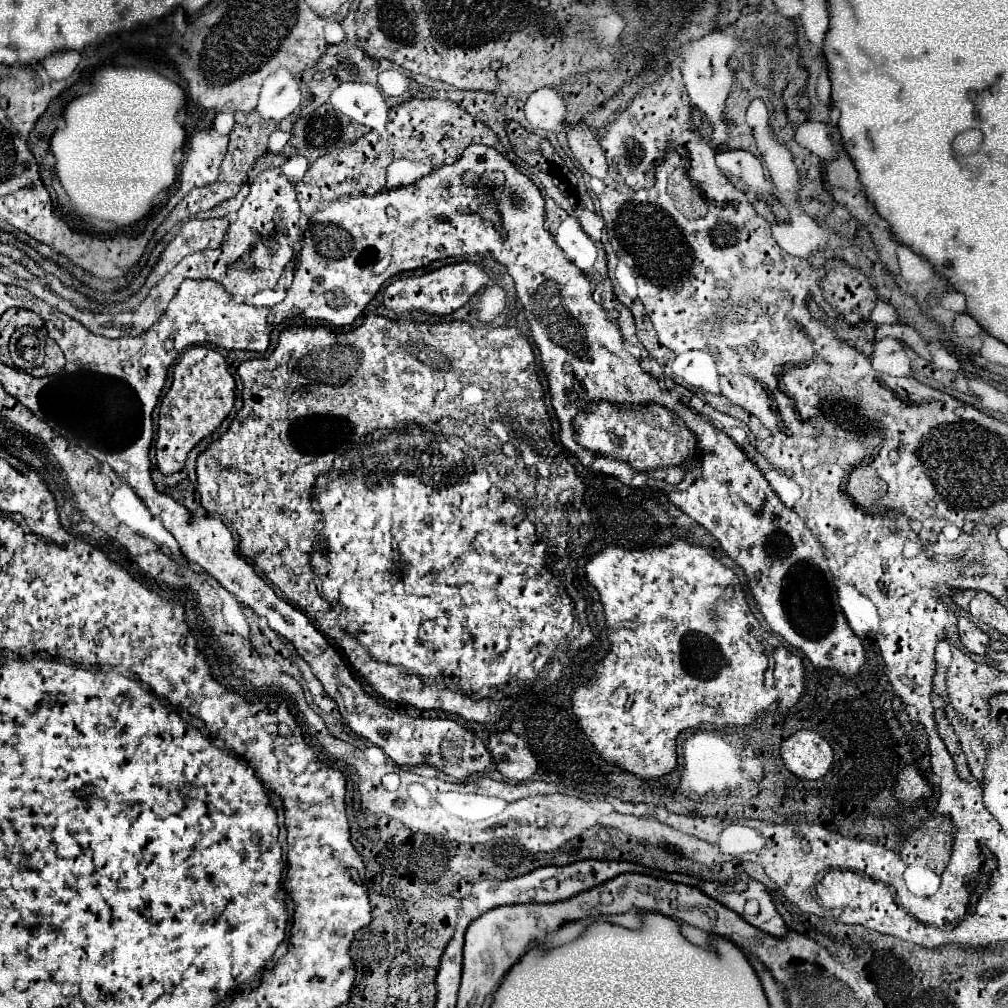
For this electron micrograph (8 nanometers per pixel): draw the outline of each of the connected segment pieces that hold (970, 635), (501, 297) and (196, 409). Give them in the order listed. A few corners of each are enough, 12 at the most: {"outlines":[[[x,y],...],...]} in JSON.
{"outlines":[[[979,627],[959,633],[971,653],[987,653],[989,635]],[[489,285],[479,293],[475,317],[489,325],[505,309],[505,291]],[[189,347],[161,401],[157,467],[177,473],[235,401],[211,347]]]}

